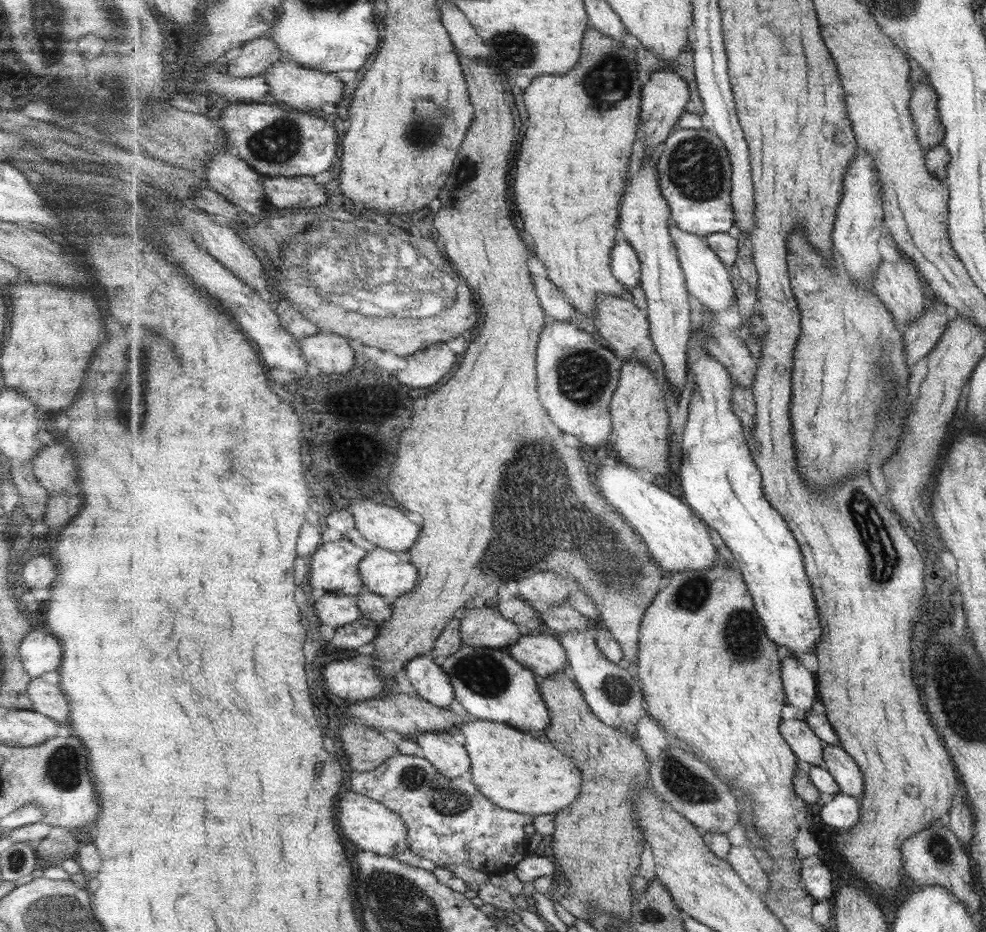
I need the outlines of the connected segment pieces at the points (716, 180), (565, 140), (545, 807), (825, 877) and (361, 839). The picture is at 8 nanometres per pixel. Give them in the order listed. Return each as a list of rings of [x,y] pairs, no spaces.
[[[677,128],[659,149],[657,159],[663,196],[670,202],[676,224],[687,232],[706,237],[722,261],[733,267],[739,256],[739,240],[732,234],[736,224],[732,205],[734,170],[725,141],[703,128]]]
[[[596,28],[587,30],[587,38],[583,38],[582,58],[579,60],[577,68],[571,70],[565,76],[539,76],[533,80],[533,84],[525,92],[524,106],[529,114],[529,124],[520,142],[519,154],[515,162],[515,182],[512,189],[515,190],[515,204],[524,224],[524,230],[534,241],[533,250],[538,259],[544,262],[547,270],[547,278],[553,281],[568,297],[571,304],[585,316],[594,318],[599,295],[621,296],[621,293],[638,292],[631,288],[626,288],[621,284],[611,272],[612,250],[618,240],[615,240],[620,221],[620,206],[626,190],[627,174],[631,166],[631,154],[633,154],[633,144],[637,140],[637,124],[639,124],[639,114],[642,112],[642,88],[644,85],[639,82],[639,72],[633,52],[623,44],[615,40],[611,35],[606,35]]]
[[[477,718],[464,723],[460,731],[473,760],[471,778],[497,806],[535,817],[555,814],[571,806],[583,791],[582,771],[551,742],[541,742],[533,734],[525,734],[526,731],[502,722]]]
[[[817,855],[802,859],[802,882],[808,893],[816,900],[829,902],[833,895],[833,872]]]
[[[351,790],[343,791],[338,802],[339,826],[345,836],[358,848],[371,853],[396,856],[398,852],[410,849],[409,830],[402,815],[397,814],[390,807],[366,794],[359,794]]]

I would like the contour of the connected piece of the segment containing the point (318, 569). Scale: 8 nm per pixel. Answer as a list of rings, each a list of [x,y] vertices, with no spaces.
[[[341,538],[335,542],[320,544],[312,554],[309,568],[310,587],[315,594],[321,593],[341,593],[359,595],[365,591],[359,565],[369,554],[369,550],[355,546],[353,542],[346,538]]]

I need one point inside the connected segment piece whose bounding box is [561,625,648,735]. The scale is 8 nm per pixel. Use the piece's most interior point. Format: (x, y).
(613, 694)

